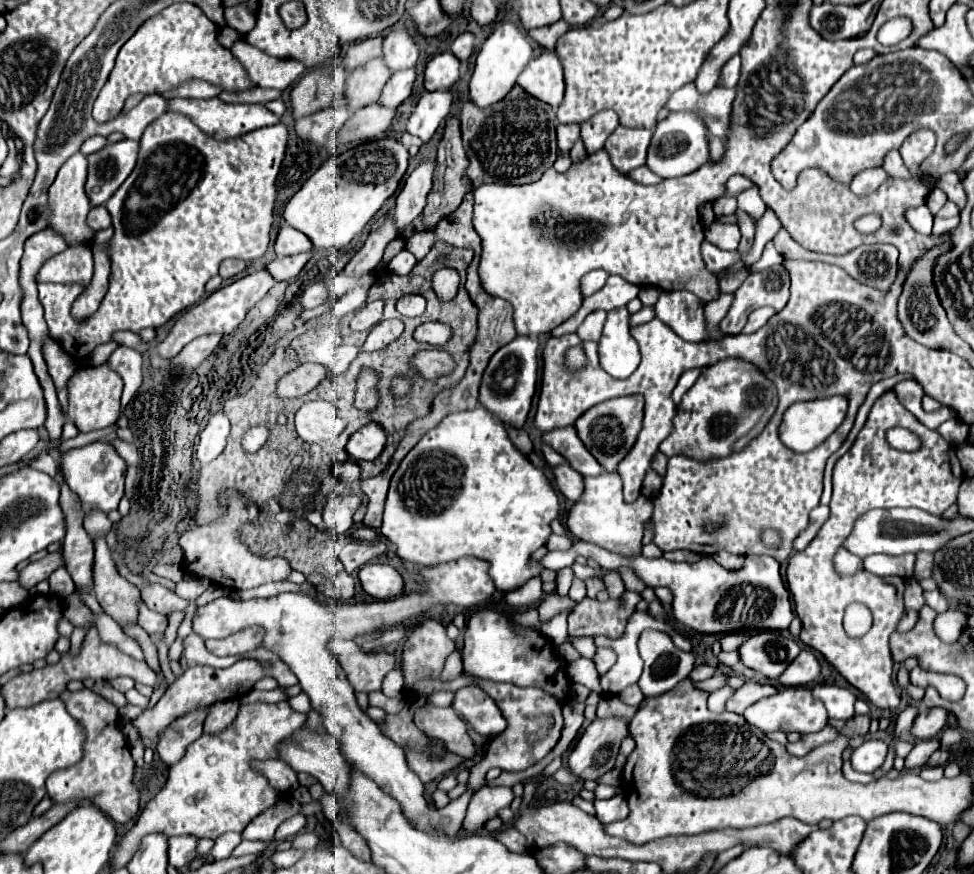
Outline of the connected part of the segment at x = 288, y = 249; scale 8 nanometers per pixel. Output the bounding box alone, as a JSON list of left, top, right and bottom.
[276,225,312,257]

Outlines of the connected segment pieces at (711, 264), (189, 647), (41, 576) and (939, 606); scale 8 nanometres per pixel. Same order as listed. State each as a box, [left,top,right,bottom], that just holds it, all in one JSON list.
[[702,241,740,275],[184,635,240,667],[18,551,64,589],[924,589,948,613]]

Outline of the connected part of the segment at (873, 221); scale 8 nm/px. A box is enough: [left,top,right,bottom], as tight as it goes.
[854,213,882,233]

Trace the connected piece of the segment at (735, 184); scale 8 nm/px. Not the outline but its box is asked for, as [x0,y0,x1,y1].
[725,175,750,196]

